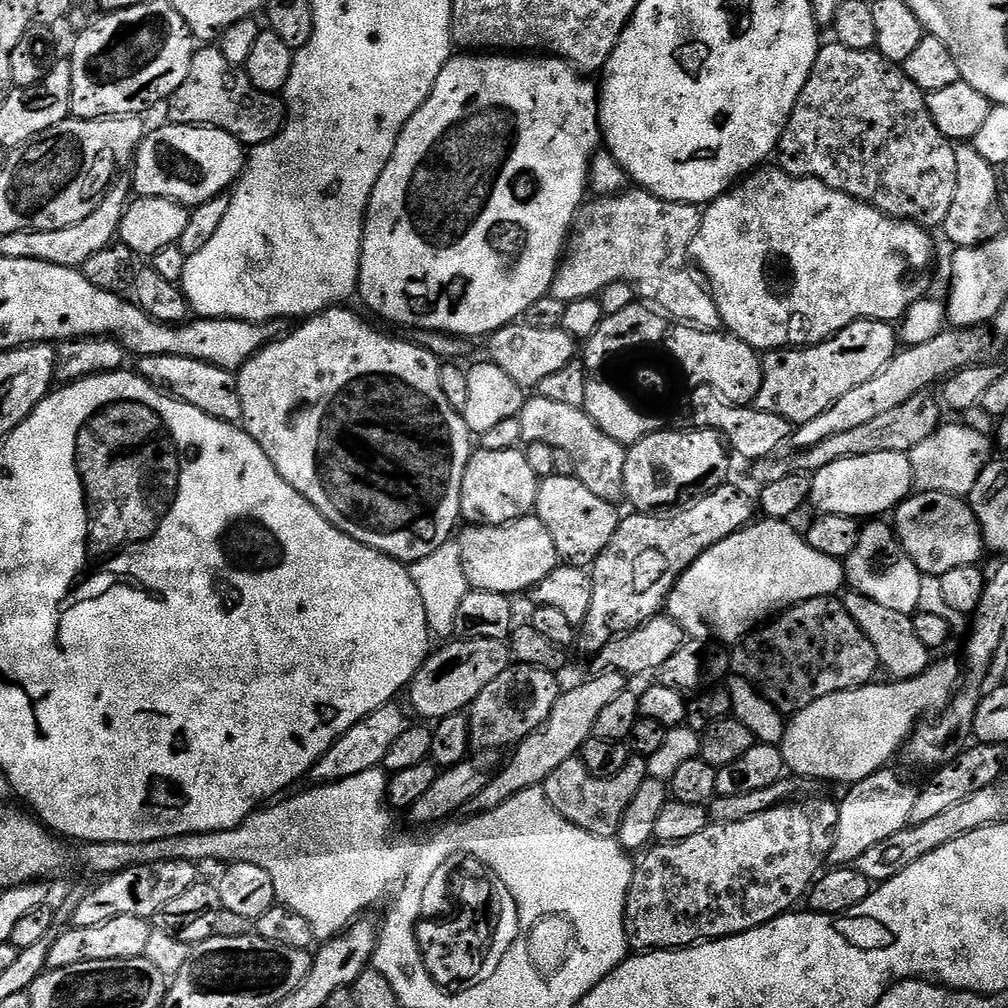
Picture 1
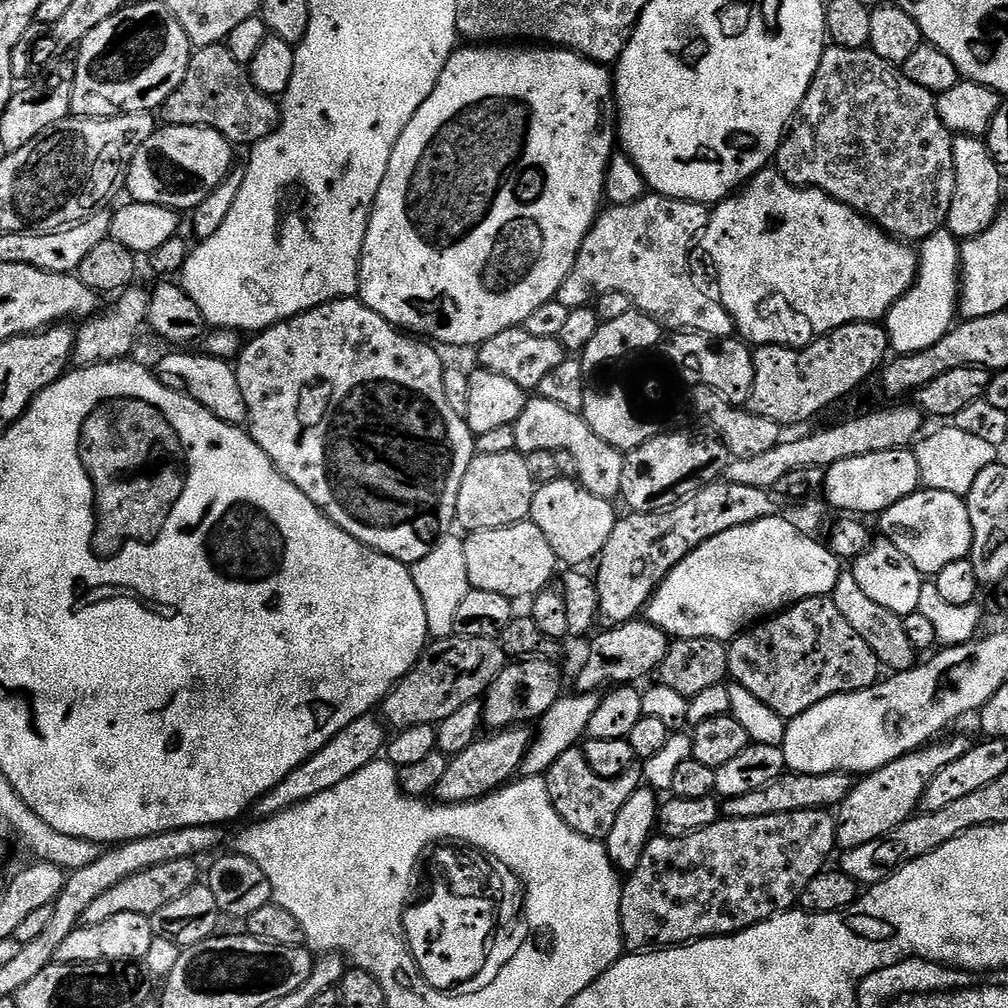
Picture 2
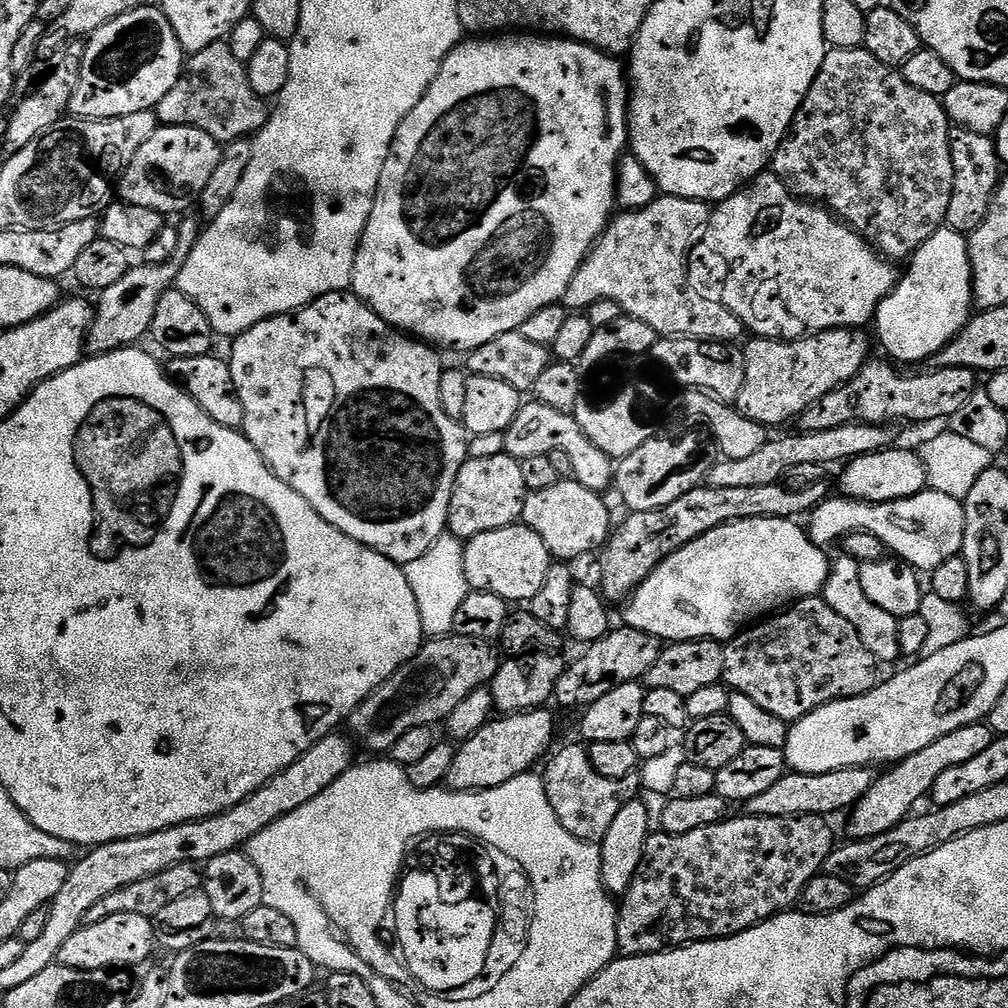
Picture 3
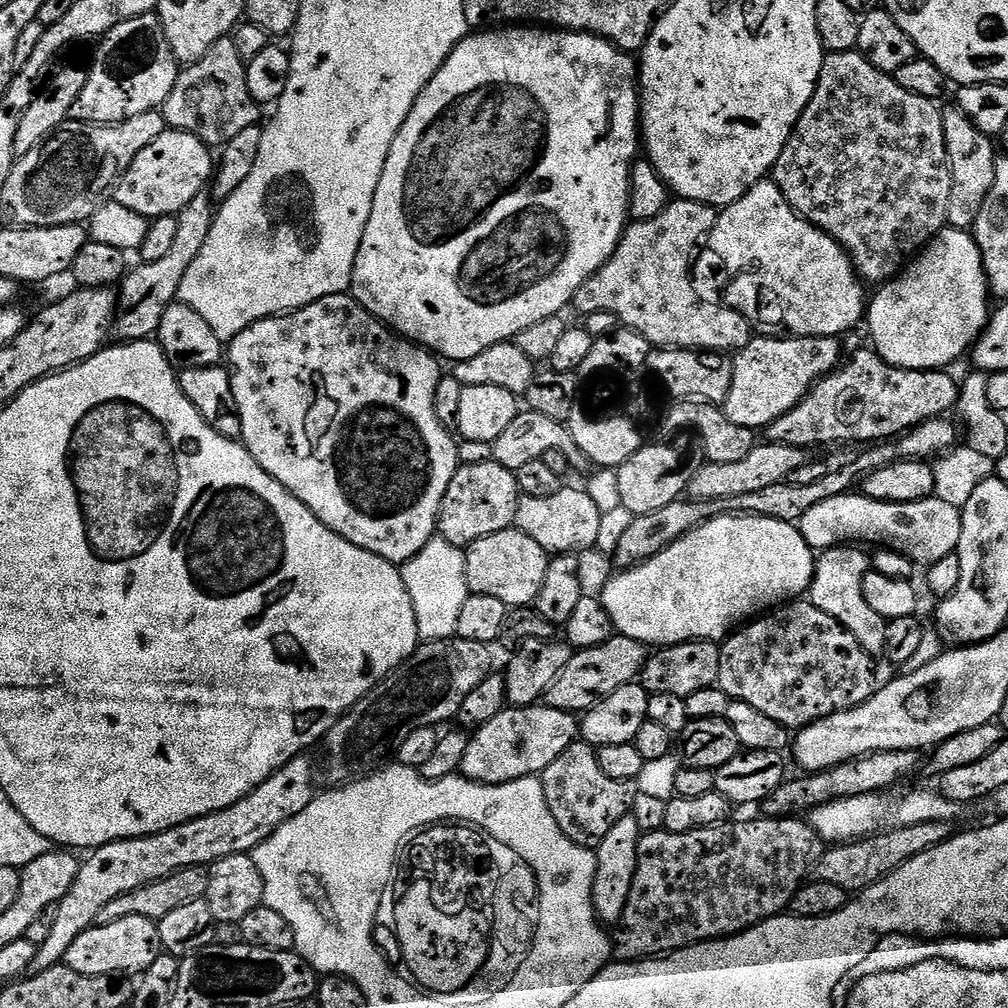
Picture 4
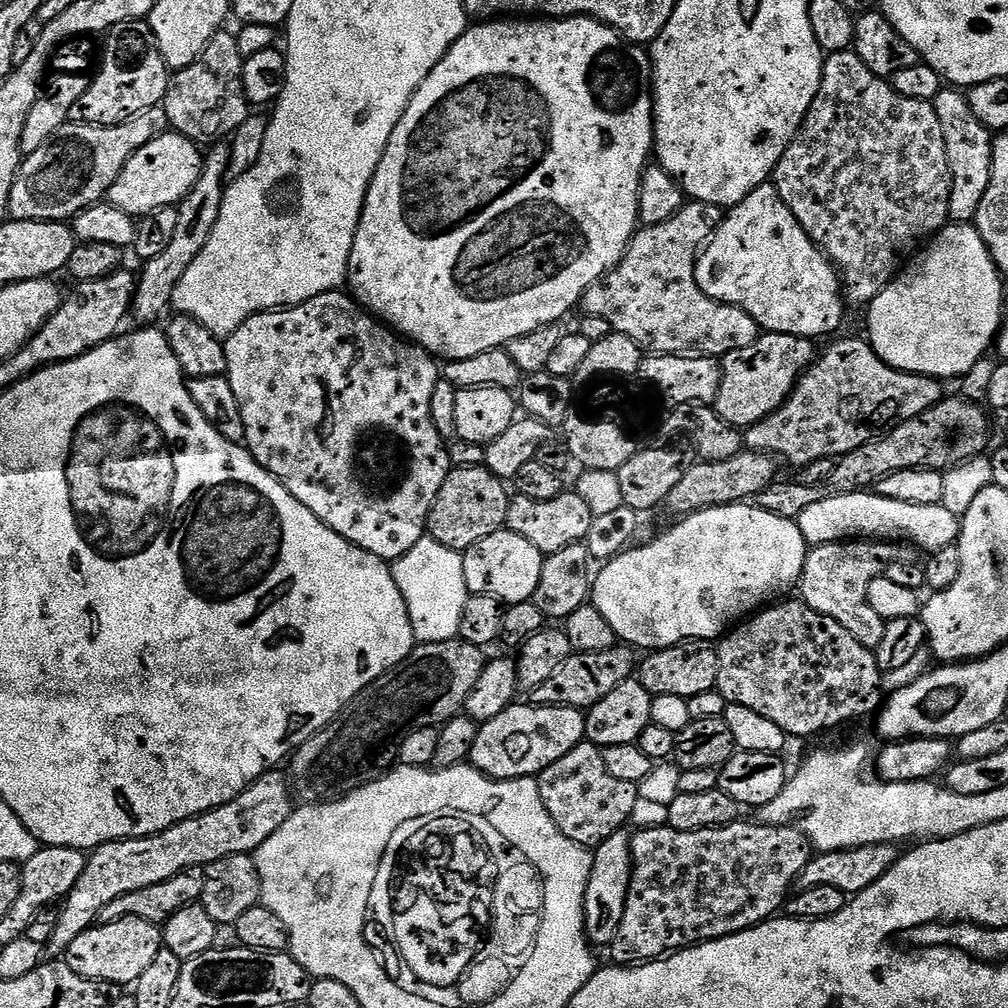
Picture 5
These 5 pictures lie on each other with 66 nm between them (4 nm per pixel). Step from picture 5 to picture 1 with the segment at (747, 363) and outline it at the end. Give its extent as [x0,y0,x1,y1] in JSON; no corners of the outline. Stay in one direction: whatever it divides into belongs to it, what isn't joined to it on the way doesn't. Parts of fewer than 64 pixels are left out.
[755,320,898,426]

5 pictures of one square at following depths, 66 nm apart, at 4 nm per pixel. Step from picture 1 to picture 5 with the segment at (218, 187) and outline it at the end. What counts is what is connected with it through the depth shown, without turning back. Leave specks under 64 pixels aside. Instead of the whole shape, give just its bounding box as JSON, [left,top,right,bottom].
[107,130,204,218]

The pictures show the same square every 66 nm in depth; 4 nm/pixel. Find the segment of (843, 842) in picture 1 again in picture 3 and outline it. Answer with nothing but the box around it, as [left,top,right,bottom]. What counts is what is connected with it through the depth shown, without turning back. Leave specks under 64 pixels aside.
[847,722,994,840]

